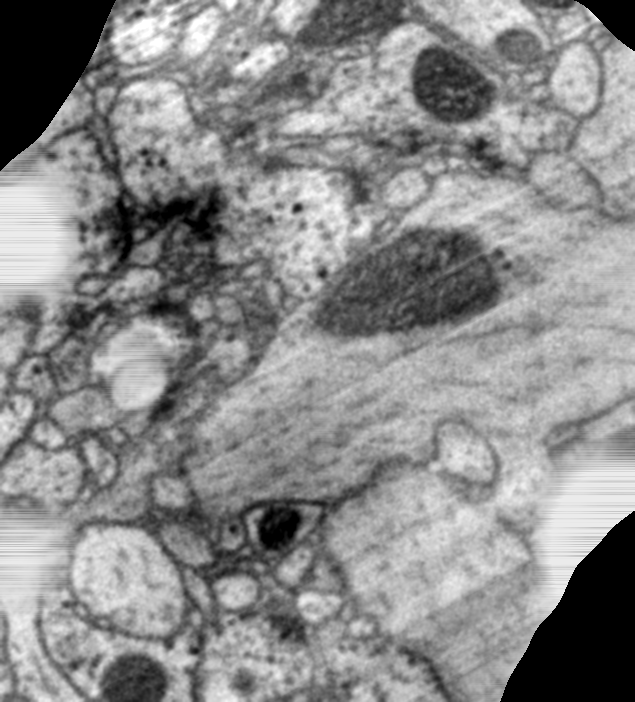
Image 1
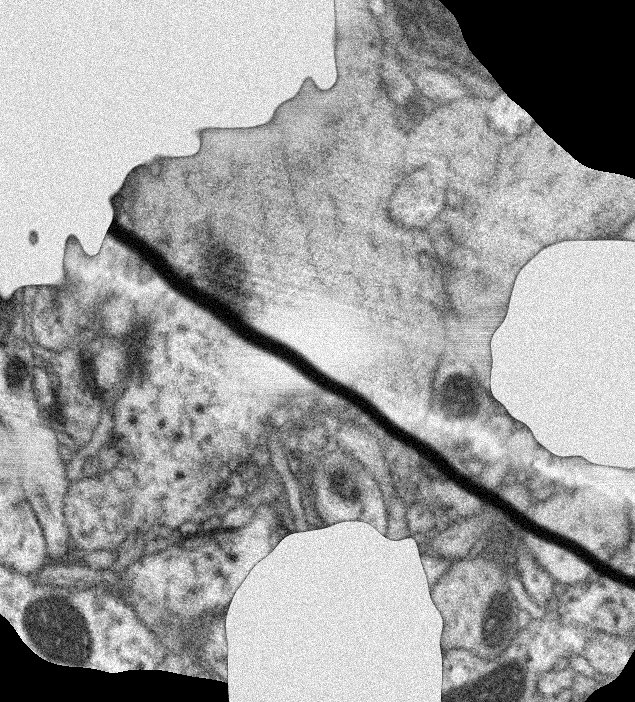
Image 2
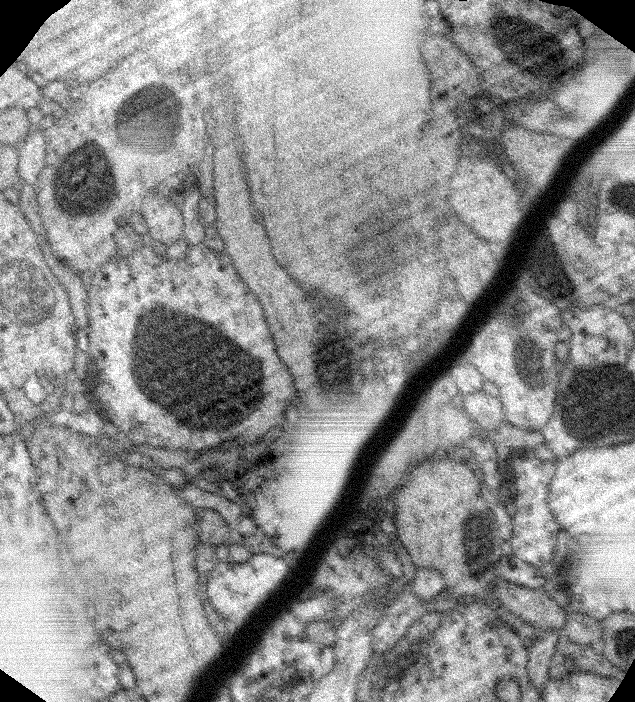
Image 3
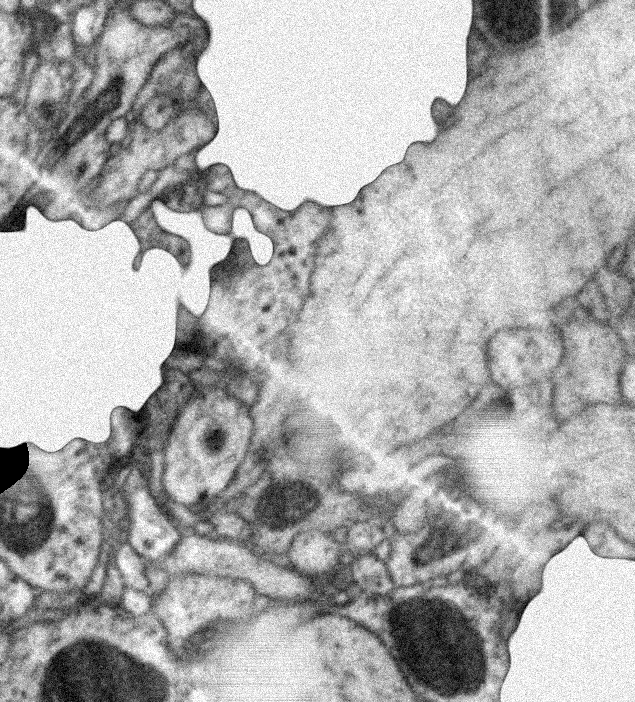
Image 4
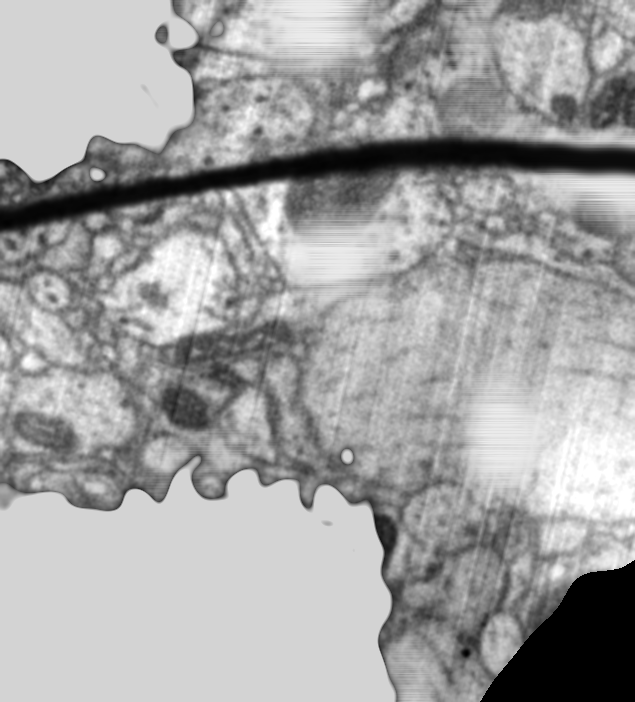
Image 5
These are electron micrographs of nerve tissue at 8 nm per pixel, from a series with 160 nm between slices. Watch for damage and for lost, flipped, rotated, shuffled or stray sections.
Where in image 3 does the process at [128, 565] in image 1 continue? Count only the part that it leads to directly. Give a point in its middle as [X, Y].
[614, 492]

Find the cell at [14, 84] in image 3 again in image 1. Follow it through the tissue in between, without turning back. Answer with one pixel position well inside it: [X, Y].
[574, 82]

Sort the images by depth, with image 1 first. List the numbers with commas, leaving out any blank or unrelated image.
1, 2, 4, 5, 3

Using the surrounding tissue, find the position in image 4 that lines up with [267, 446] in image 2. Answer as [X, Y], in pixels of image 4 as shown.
[199, 357]

